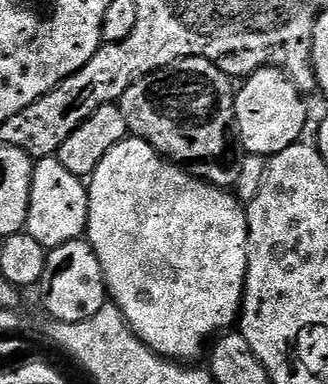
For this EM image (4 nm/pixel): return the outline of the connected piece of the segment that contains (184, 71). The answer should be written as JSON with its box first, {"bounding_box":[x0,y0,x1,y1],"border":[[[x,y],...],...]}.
{"bounding_box":[120,57,242,190],"border":[[[179,57],[171,65],[145,73],[139,81],[133,81],[120,99],[122,114],[126,120],[127,130],[133,136],[144,139],[162,157],[181,165],[187,173],[215,185],[218,189],[233,190],[238,184],[242,171],[242,157],[234,157],[230,146],[232,130],[235,128],[234,99],[236,85],[230,74],[223,71],[216,61],[205,57]]]}

